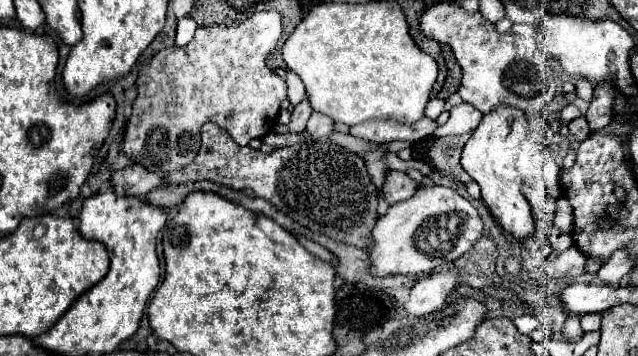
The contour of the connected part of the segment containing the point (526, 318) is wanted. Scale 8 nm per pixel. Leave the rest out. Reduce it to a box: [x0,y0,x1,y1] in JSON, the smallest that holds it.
[515,314,541,336]

